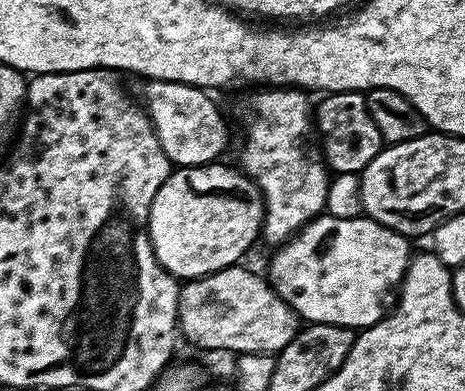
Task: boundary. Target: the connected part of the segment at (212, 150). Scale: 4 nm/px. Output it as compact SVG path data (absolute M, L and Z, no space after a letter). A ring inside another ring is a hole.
M146 80L142 85L145 86L141 89L140 100L167 159L177 167L214 164L229 145L230 122L227 117L225 122L220 107L209 98L212 96L195 85L178 81Z

